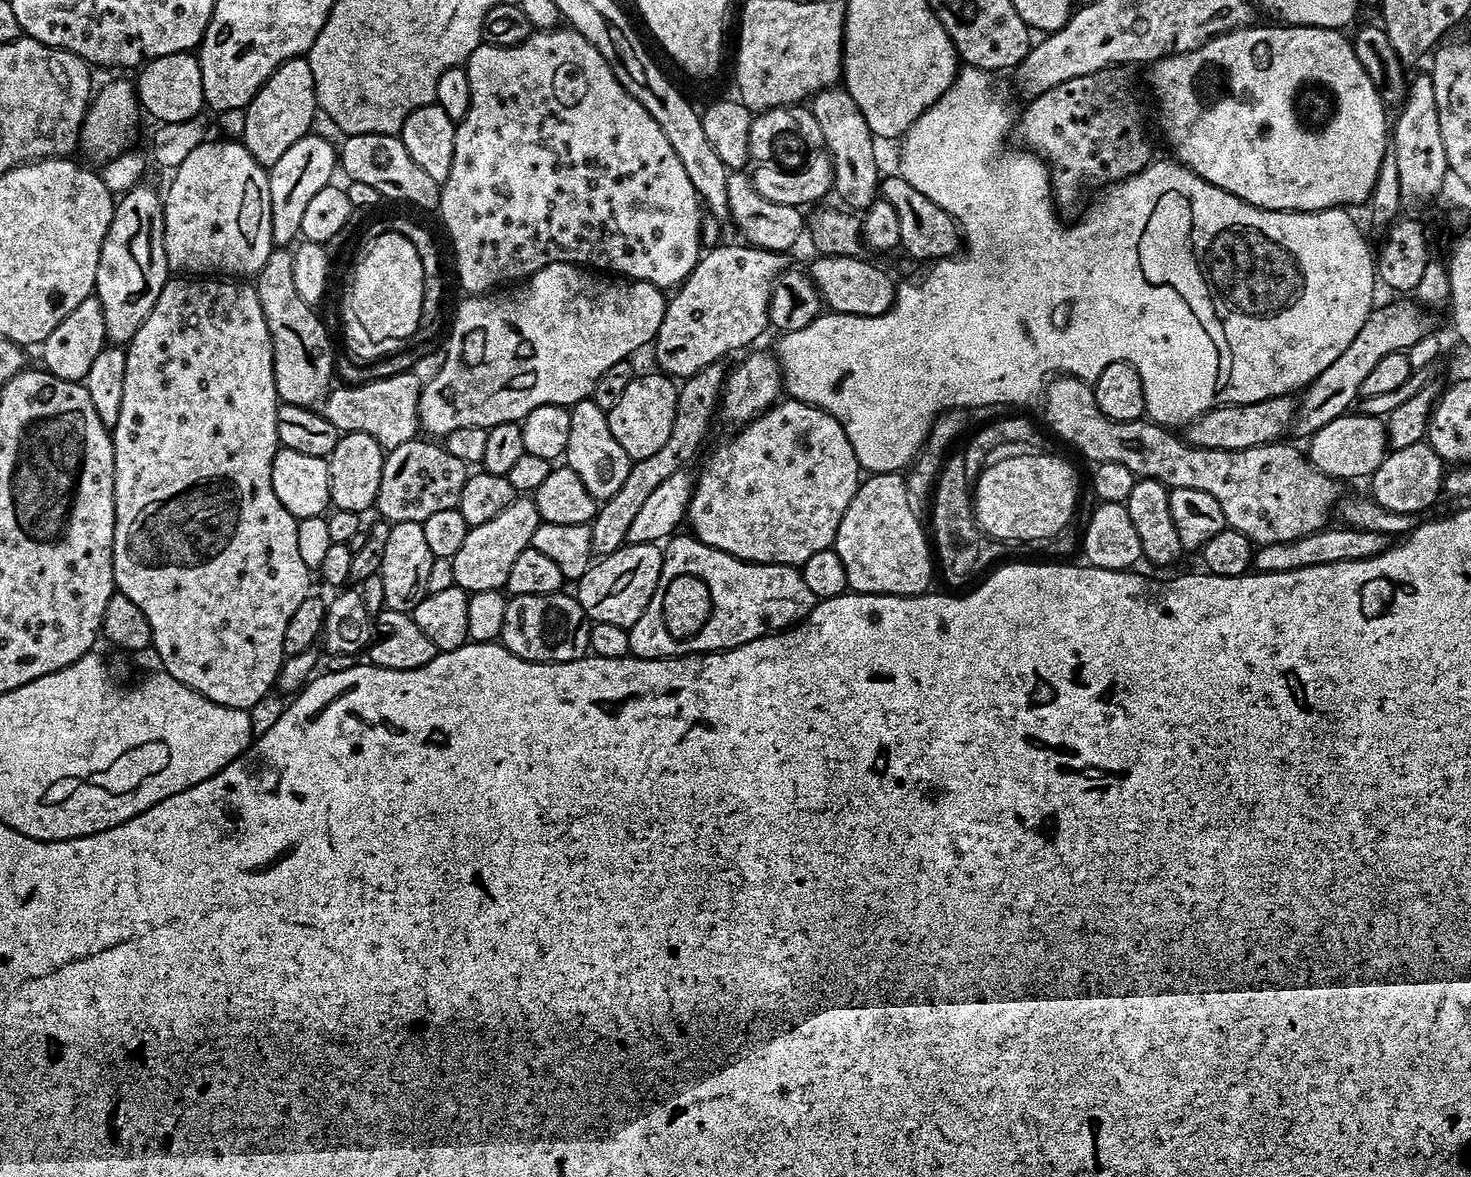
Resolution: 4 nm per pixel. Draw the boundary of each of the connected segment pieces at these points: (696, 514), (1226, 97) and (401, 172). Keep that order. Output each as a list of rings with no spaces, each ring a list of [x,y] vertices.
[[[791,398],[781,399],[772,405],[767,412],[757,416],[751,424],[741,427],[740,432],[733,440],[728,440],[708,461],[704,464],[700,476],[695,477],[690,506],[686,524],[691,535],[696,539],[706,542],[706,546],[714,546],[731,556],[737,556],[739,560],[749,560],[751,564],[790,564],[802,566],[806,558],[818,554],[818,550],[826,550],[833,547],[838,534],[838,522],[842,522],[842,514],[846,514],[846,506],[850,506],[850,498],[854,498],[856,489],[862,483],[862,469],[858,458],[854,454],[854,446],[850,446],[850,438],[842,430],[842,426],[830,413],[823,412],[821,408],[815,408],[812,404],[803,404],[801,400]]]
[[[1256,27],[1236,28],[1232,32],[1210,38],[1201,48],[1179,52],[1176,56],[1165,56],[1163,60],[1151,65],[1152,92],[1160,103],[1160,128],[1172,147],[1171,155],[1206,182],[1242,198],[1255,208],[1279,212],[1317,212],[1327,208],[1353,206],[1352,204],[1363,205],[1374,190],[1383,154],[1390,146],[1390,118],[1384,114],[1386,105],[1376,84],[1370,80],[1362,63],[1358,62],[1353,41],[1348,36],[1344,37],[1343,31],[1334,28]]]
[[[354,134],[343,137],[344,145],[338,148],[338,168],[345,172],[347,179],[352,182],[364,182],[374,186],[385,201],[405,200],[416,208],[439,209],[441,185],[425,174],[422,166],[406,154],[406,146],[400,141],[399,135],[383,136],[382,134]]]

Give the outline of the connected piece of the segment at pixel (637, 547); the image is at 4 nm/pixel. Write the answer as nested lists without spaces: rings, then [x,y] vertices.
[[[625,543],[614,554],[599,557],[574,584],[574,595],[584,615],[592,622],[610,622],[614,626],[631,628],[638,618],[642,618],[650,598],[654,598],[663,561],[660,544]]]

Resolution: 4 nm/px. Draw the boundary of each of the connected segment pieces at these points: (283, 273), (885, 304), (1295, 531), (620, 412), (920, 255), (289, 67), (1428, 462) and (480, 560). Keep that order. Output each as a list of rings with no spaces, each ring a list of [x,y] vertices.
[[[273,247],[270,258],[266,258],[262,270],[254,277],[254,287],[272,339],[277,397],[285,404],[316,408],[328,397],[334,384],[332,340],[323,322],[316,317],[317,309],[302,302],[294,286],[294,258],[287,247]]]
[[[817,255],[817,260],[810,267],[814,286],[818,289],[820,299],[833,312],[854,314],[855,316],[877,316],[886,314],[896,300],[897,285],[876,265],[856,256]]]
[[[1057,375],[1047,381],[1042,393],[1044,400],[1044,416],[1056,436],[1061,436],[1068,444],[1073,444],[1086,459],[1096,464],[1118,462],[1126,466],[1138,478],[1154,478],[1165,484],[1169,490],[1185,488],[1186,490],[1202,490],[1210,494],[1210,498],[1218,498],[1218,506],[1222,506],[1224,523],[1227,527],[1238,530],[1250,538],[1253,545],[1277,544],[1302,538],[1311,532],[1317,532],[1329,523],[1328,515],[1333,515],[1337,507],[1337,481],[1322,474],[1308,461],[1307,455],[1300,452],[1292,444],[1277,442],[1254,446],[1250,450],[1206,450],[1196,448],[1187,439],[1175,436],[1175,431],[1165,425],[1155,423],[1147,418],[1130,422],[1114,422],[1098,410],[1098,402],[1092,393],[1092,384],[1079,380],[1077,376]]]
[[[651,371],[645,376],[644,373],[637,374],[630,386],[626,386],[622,398],[618,398],[617,404],[607,412],[610,434],[614,434],[618,446],[622,446],[622,450],[626,450],[633,461],[655,454],[665,444],[666,438],[670,438],[670,426],[674,426],[677,385],[673,377]]]
[[[885,175],[880,181],[878,192],[882,199],[890,202],[890,206],[894,206],[894,210],[898,210],[900,248],[906,255],[913,256],[916,260],[924,260],[923,262],[935,262],[948,256],[955,256],[961,251],[962,233],[956,219],[946,214],[942,206],[930,202],[926,194],[914,190],[914,186],[910,186],[910,182],[906,182],[903,176]]]
[[[304,56],[282,62],[244,108],[244,135],[242,142],[259,164],[271,166],[298,142],[309,135],[312,119],[318,116],[314,76]]]
[[[1426,442],[1393,448],[1384,457],[1382,466],[1378,466],[1378,470],[1374,470],[1370,478],[1370,496],[1377,504],[1391,512],[1423,514],[1439,496],[1442,496],[1445,475],[1445,461],[1441,460],[1440,455]]]
[[[518,498],[497,514],[490,518],[490,522],[482,522],[482,526],[471,526],[458,549],[458,554],[451,558],[454,570],[454,585],[469,594],[482,590],[501,591],[507,585],[510,578],[510,569],[518,554],[531,545],[534,538],[534,530],[542,523],[536,501],[532,498]]]

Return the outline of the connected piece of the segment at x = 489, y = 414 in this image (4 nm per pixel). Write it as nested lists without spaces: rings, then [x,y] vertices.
[[[551,264],[542,270],[538,270],[523,282],[509,287],[507,290],[497,291],[495,294],[468,294],[463,297],[460,309],[452,320],[452,337],[448,340],[448,357],[444,365],[432,376],[432,381],[425,383],[420,389],[420,426],[429,437],[443,438],[454,430],[462,430],[462,426],[478,426],[479,428],[493,428],[499,424],[514,424],[523,421],[538,406],[547,404],[563,404],[571,406],[579,400],[587,400],[591,397],[598,378],[614,362],[622,362],[629,359],[639,348],[644,348],[655,341],[658,330],[662,326],[666,296],[661,288],[654,286],[645,280],[629,280],[627,278],[612,278],[601,274],[596,270],[589,270],[579,264]]]

